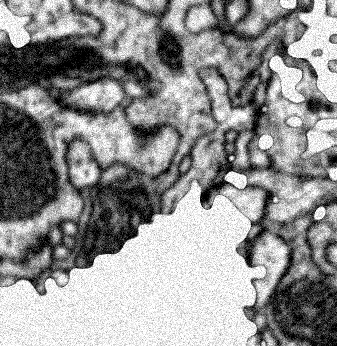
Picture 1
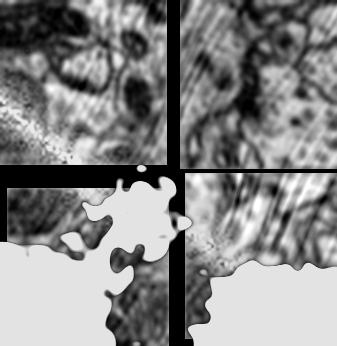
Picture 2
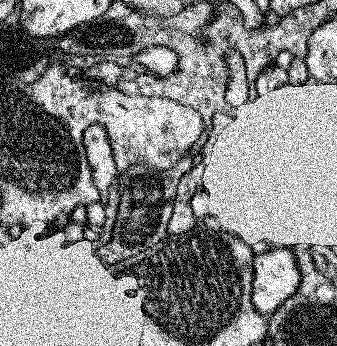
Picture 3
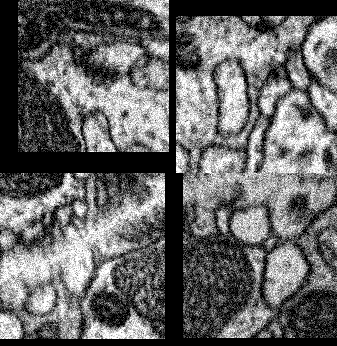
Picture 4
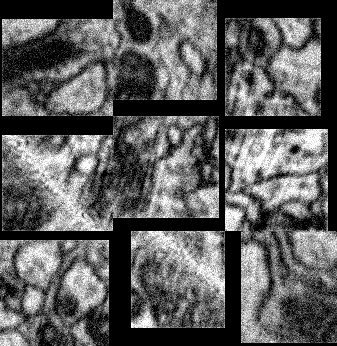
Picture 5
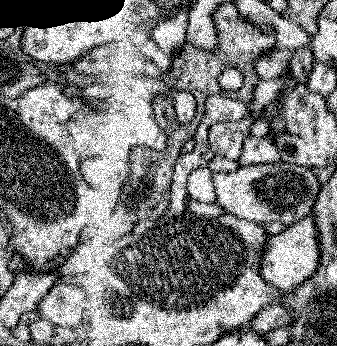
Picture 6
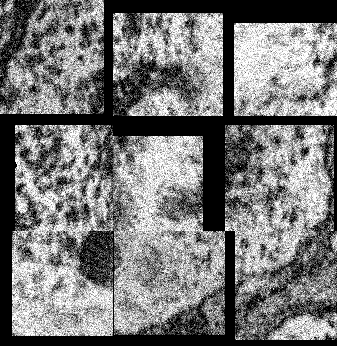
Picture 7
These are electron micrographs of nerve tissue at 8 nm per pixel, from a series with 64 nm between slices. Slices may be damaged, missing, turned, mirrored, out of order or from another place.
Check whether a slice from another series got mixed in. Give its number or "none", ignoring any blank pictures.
7

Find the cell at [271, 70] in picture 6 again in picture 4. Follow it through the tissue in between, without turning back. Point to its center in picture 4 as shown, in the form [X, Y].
[272, 92]

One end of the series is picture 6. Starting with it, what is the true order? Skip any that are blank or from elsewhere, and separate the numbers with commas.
6, 3, 4, 1, 2, 5

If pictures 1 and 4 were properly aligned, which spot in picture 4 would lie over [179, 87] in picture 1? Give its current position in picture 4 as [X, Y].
[183, 91]

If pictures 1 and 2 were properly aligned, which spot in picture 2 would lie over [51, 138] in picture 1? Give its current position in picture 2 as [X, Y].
[56, 114]

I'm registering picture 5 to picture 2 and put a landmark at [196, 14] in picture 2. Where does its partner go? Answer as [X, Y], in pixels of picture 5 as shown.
[183, 3]

